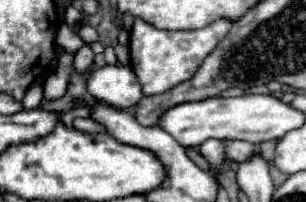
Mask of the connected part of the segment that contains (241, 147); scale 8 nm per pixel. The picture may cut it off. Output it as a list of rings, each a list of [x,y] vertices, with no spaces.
[[[227,140],[225,142],[225,152],[227,158],[237,160],[237,162],[247,162],[249,158],[259,154],[259,148],[251,142],[241,142],[241,140]]]

